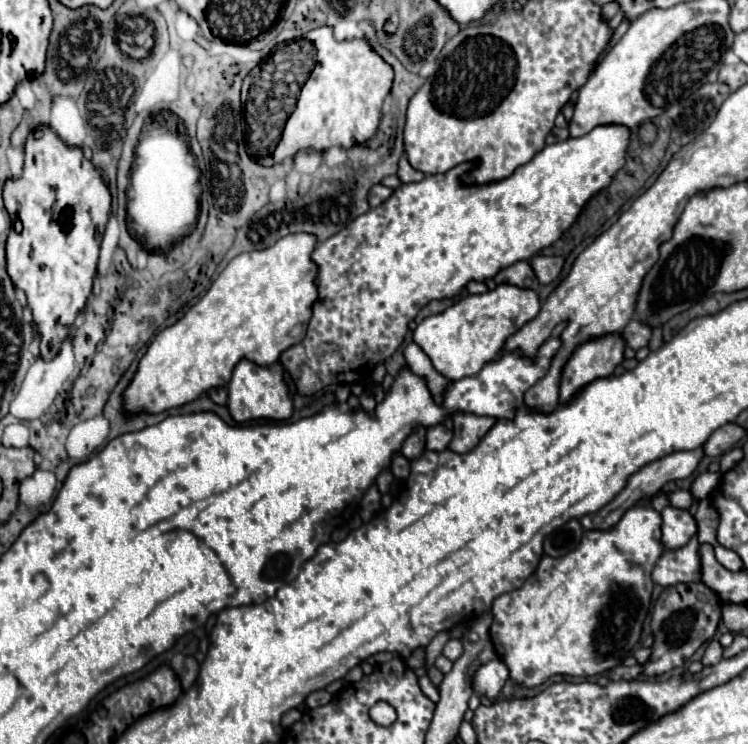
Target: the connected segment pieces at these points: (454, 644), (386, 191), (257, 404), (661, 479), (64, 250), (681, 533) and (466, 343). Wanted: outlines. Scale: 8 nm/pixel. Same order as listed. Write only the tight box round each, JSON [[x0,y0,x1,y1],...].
[[442,639,462,661],[368,185,394,207],[228,359,292,423],[580,449,702,531],[4,127,110,361],[662,507,696,551],[414,285,540,381]]

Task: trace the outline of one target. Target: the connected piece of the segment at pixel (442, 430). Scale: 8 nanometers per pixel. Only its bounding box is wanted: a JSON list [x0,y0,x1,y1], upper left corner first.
[426,423,452,451]

